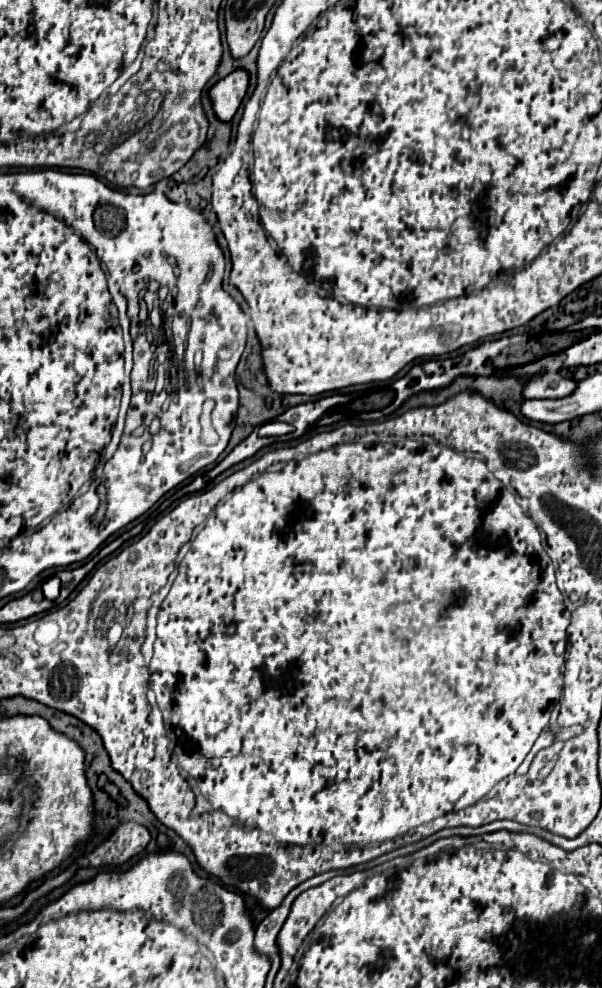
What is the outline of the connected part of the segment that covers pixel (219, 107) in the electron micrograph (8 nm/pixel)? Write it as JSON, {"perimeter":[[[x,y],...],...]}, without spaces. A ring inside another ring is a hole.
{"perimeter":[[[245,68],[233,70],[227,78],[223,78],[211,88],[209,94],[219,120],[227,122],[235,116],[235,112],[241,106],[241,100],[247,94],[247,88],[249,88],[249,72]]]}

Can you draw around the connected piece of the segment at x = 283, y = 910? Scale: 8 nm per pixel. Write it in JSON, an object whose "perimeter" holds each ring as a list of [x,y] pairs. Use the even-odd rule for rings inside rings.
{"perimeter":[[[307,882],[299,884],[297,888],[293,888],[285,898],[283,898],[283,904],[279,904],[279,908],[273,908],[255,928],[255,940],[253,940],[253,950],[261,956],[267,956],[271,958],[273,964],[279,964],[279,956],[277,956],[277,948],[275,948],[275,938],[289,914],[289,908],[291,908],[291,902],[303,892],[307,890]]]}

